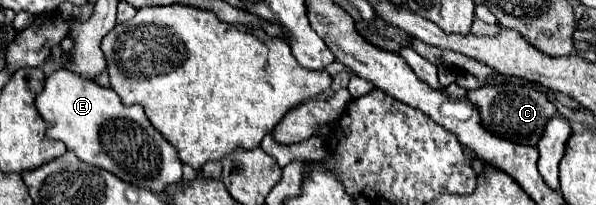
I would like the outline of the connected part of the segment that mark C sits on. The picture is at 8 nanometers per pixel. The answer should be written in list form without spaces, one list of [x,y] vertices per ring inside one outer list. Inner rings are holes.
[[[484,85],[480,89],[468,91],[466,99],[478,107],[482,127],[496,137],[502,137],[512,143],[536,147],[544,135],[544,127],[552,117],[558,115],[556,105],[542,91],[534,91],[528,87],[512,87],[512,85]]]

